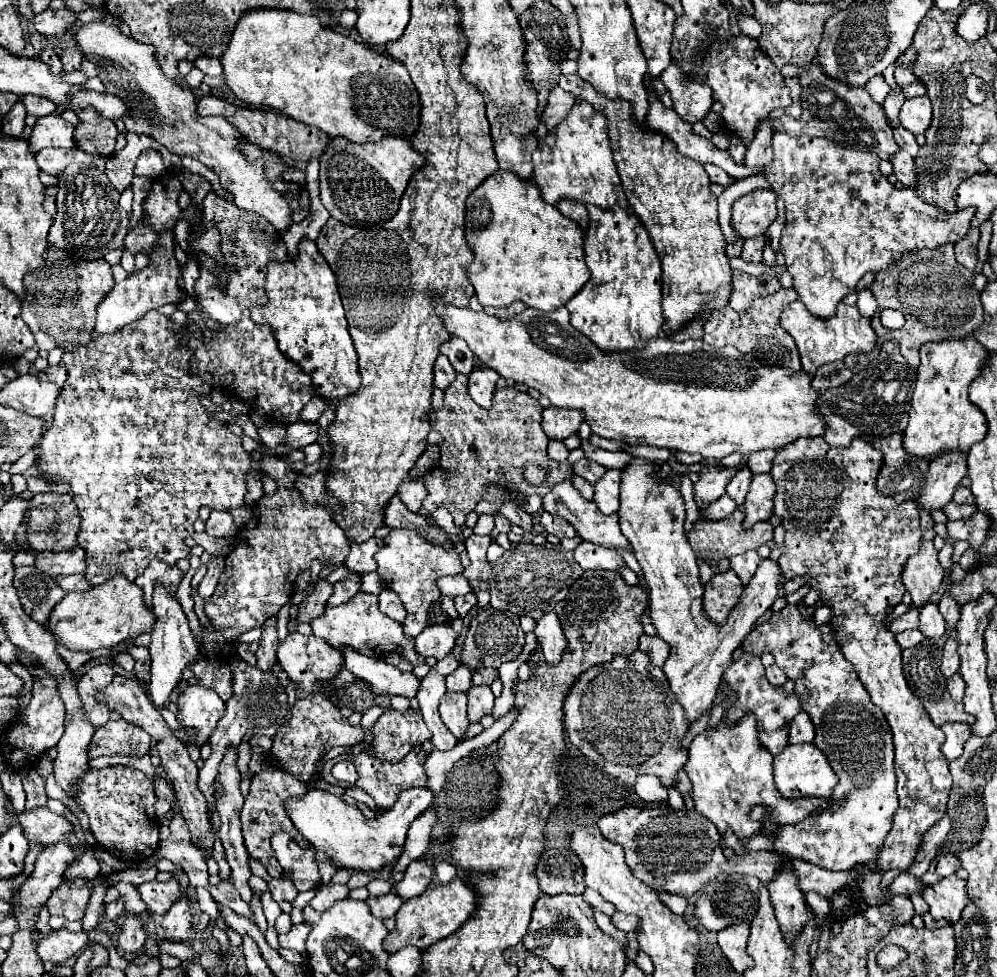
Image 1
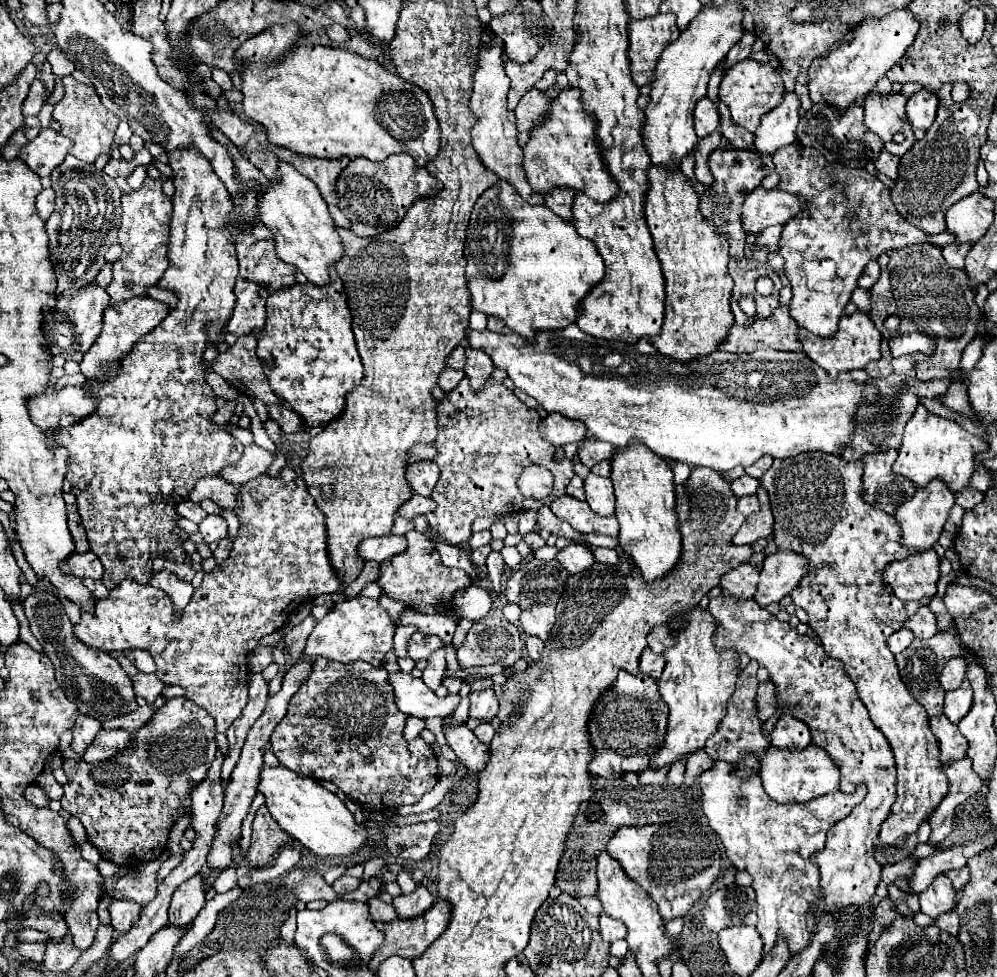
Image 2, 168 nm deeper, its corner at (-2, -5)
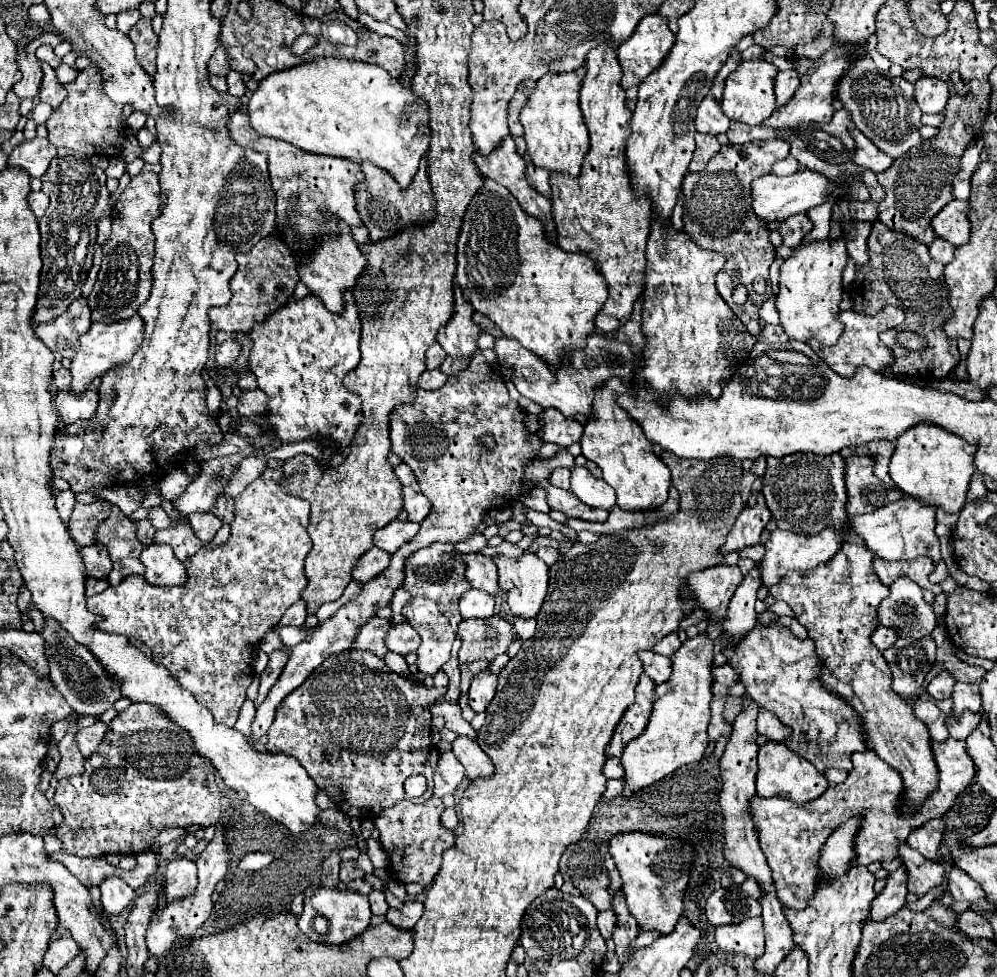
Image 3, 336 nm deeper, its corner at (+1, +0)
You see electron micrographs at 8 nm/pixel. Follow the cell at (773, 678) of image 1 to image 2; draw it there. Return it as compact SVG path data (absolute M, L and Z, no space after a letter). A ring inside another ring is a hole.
M772 681L760 683L758 693L756 693L756 707L758 707L758 717L762 723L766 723L772 713L776 711L776 703L774 703L774 687Z

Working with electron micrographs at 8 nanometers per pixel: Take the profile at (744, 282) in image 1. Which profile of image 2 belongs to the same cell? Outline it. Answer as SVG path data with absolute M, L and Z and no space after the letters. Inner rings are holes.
M724 149L724 155L722 151L714 151L710 155L710 171L714 173L714 185L708 187L702 195L700 195L700 213L710 219L714 223L714 227L726 235L728 243L730 243L730 275L734 279L734 289L732 289L732 297L730 297L730 307L732 307L732 313L734 313L734 319L736 319L736 325L742 325L742 327L750 327L754 319L766 319L774 313L774 309L778 307L779 291L782 289L782 283L776 275L776 271L764 263L764 265L750 265L748 259L744 257L744 245L746 245L746 231L742 229L742 203L746 199L746 195L750 191L754 191L762 179L774 171L774 163L772 163L772 155L758 155L758 153L752 153L748 149L740 149L740 151L734 151L734 149ZM760 277L770 277L774 281L774 291L772 295L768 297L762 297L758 291L756 291L756 281ZM742 295L754 295L754 301L756 301L756 315L754 317L748 317L742 313L742 309L738 307L738 299Z

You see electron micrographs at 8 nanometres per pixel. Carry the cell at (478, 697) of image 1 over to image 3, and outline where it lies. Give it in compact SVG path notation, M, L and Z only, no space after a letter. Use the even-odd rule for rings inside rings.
M483 670L479 676L475 676L469 688L469 706L475 712L485 712L489 702L493 700L495 686L497 686L497 678L489 670Z

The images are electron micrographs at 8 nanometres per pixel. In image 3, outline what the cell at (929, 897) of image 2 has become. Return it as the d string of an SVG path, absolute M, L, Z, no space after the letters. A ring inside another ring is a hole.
M901 844L899 856L903 860L903 866L909 872L909 892L915 896L925 896L931 888L937 888L945 880L945 866L939 862L929 862L923 858L917 850L913 850L909 844Z

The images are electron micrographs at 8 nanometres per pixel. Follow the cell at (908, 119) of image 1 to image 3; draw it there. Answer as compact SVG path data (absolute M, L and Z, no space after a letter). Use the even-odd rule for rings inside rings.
M919 78L915 82L915 102L923 114L939 114L949 98L947 84L937 78Z

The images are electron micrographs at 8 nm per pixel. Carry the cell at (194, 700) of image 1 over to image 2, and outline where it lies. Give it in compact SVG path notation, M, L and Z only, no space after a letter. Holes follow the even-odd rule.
M186 697L168 699L136 735L130 733L130 751L100 763L62 759L68 777L62 809L80 819L102 859L126 867L154 861L164 853L174 821L192 807L190 791L204 781L216 757L214 735L214 719L204 709Z

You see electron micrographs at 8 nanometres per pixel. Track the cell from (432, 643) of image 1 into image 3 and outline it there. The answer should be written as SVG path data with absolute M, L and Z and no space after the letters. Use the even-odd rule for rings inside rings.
M407 622L393 626L387 632L385 642L391 652L397 652L401 656L407 656L409 652L417 652L417 646L421 646L421 638L417 638L417 632L413 630L413 626L407 626Z

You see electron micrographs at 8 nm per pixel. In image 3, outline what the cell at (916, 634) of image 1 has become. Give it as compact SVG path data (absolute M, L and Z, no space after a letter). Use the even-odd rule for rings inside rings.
M885 626L875 628L875 632L873 632L873 636L871 636L873 644L875 644L879 650L887 650L887 648L891 648L893 642L895 642L897 638L899 638L897 630L893 630L893 628L885 628Z

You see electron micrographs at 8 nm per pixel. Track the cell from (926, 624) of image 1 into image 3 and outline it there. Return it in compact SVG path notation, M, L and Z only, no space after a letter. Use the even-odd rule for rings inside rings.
M899 578L889 590L891 596L879 606L879 624L899 630L899 636L929 636L937 620L931 604L923 600L921 588L909 578Z

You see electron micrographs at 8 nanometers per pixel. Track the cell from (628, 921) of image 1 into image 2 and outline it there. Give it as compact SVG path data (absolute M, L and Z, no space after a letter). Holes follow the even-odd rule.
M600 915L600 935L606 943L614 943L618 939L626 939L626 927L618 919L612 919L610 915Z

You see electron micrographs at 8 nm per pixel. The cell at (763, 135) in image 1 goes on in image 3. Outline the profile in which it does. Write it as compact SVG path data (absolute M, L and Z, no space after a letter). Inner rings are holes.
M785 70L785 72L777 74L777 78L775 78L777 108L781 108L785 102L789 102L789 98L797 90L797 86L799 86L799 74L795 70Z

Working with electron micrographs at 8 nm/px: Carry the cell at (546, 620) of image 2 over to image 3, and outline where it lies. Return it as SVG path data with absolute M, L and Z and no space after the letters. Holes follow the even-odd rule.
M525 552L521 560L495 558L499 568L499 586L507 590L507 604L513 616L537 618L547 596L547 566L537 554Z

